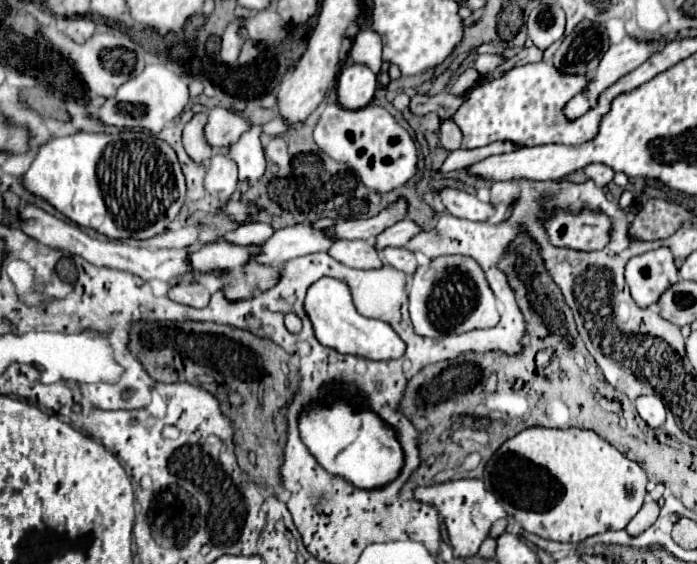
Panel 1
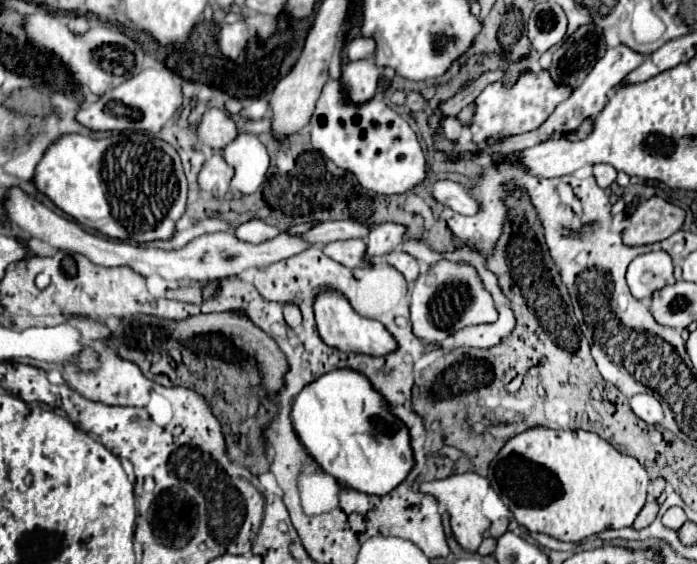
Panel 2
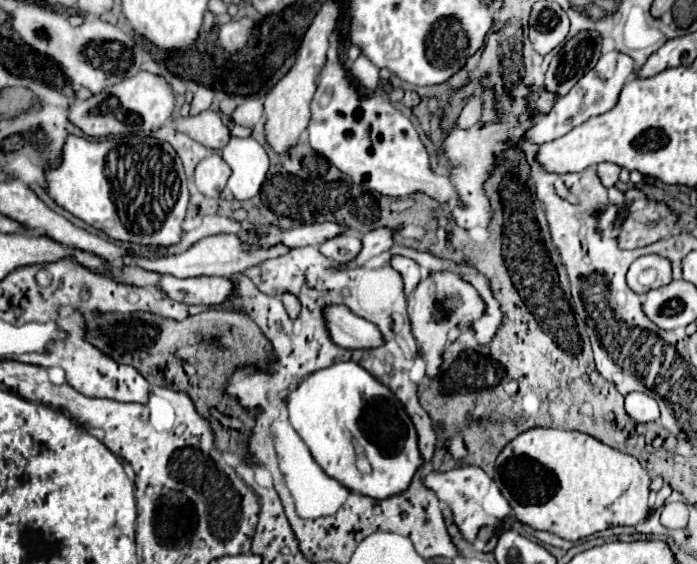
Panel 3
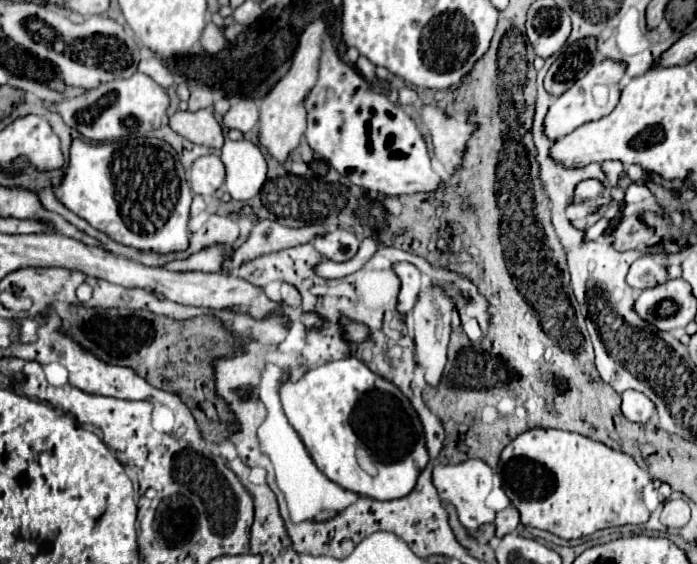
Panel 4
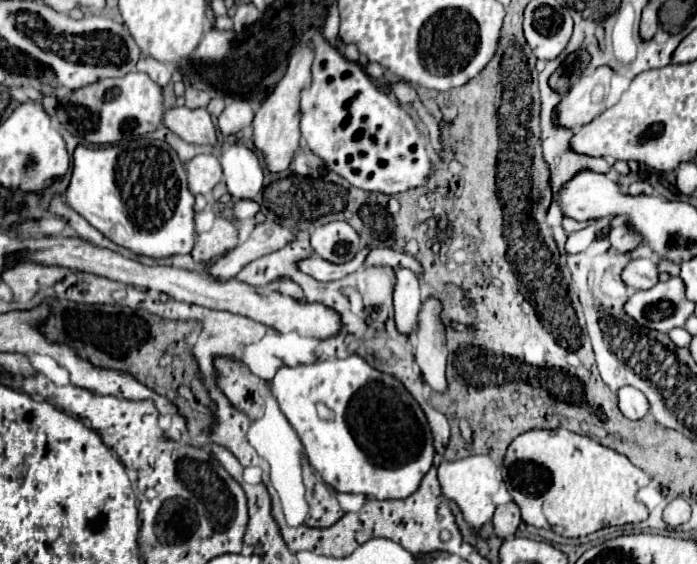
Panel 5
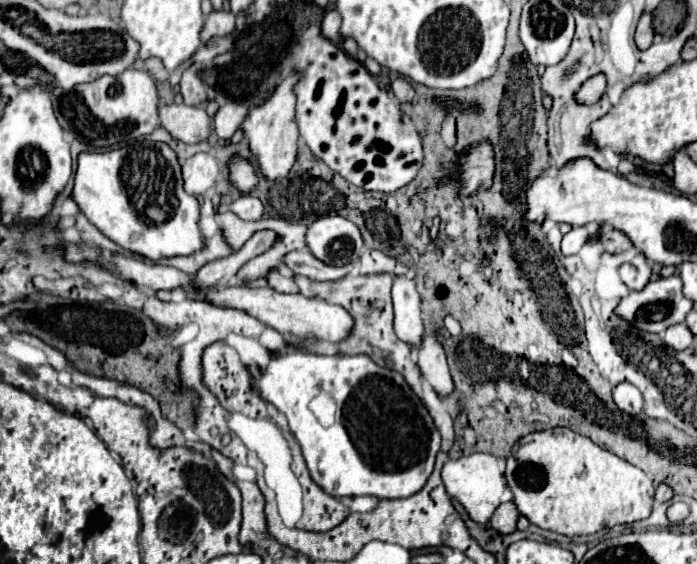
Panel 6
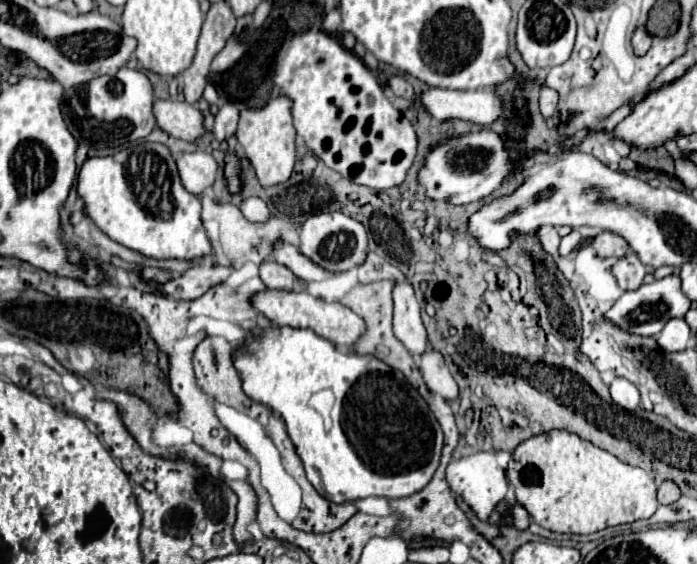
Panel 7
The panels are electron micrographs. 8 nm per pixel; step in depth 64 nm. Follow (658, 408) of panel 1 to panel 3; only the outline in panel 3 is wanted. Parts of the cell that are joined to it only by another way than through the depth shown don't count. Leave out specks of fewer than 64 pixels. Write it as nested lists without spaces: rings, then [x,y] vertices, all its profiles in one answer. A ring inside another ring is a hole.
[[[630,392],[626,396],[624,410],[636,422],[652,422],[660,416],[656,400],[652,400],[650,396],[644,396],[642,392]]]

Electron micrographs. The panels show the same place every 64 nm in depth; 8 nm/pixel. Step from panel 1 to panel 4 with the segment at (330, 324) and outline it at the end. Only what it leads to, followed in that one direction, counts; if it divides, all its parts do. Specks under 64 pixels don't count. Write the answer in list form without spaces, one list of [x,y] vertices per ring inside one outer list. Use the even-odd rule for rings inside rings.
[[[342,320],[344,322],[344,338],[350,342],[364,342],[368,338],[368,330],[362,324],[350,322],[350,320]]]

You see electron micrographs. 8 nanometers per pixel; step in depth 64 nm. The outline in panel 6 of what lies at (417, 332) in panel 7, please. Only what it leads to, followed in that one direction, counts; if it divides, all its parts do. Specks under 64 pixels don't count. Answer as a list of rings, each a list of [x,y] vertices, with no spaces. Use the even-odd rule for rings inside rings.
[[[396,276],[392,286],[394,300],[394,332],[410,348],[420,348],[424,340],[424,324],[420,318],[420,296],[410,276]]]

